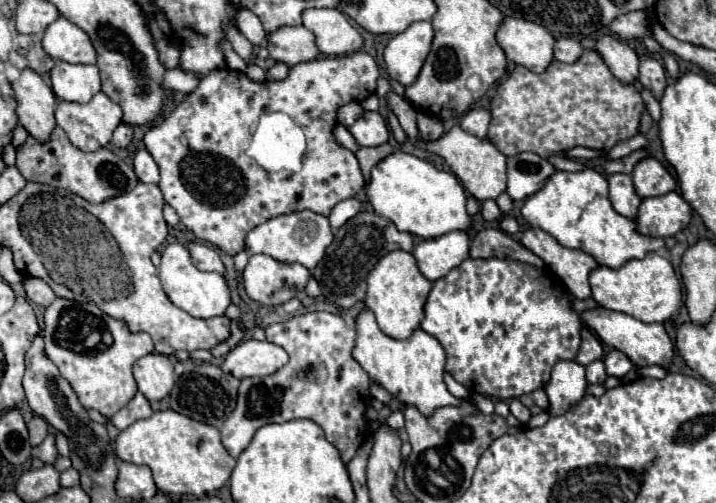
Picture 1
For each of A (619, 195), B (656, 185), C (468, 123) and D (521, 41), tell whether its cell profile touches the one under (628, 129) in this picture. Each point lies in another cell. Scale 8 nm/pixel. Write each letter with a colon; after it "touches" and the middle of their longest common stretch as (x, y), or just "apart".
A: apart
B: apart
C: touches (488, 124)
D: touches (535, 71)

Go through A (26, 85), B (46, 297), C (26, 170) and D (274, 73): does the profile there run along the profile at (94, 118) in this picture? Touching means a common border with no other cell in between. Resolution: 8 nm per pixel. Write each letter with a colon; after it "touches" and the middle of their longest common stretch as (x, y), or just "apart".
A: touches (54, 114)
B: apart
C: touches (78, 147)
D: apart

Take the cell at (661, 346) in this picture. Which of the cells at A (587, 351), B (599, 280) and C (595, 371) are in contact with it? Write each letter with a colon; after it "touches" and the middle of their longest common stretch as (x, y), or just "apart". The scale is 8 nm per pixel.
A: touches (595, 334)
B: touches (630, 315)
C: apart

